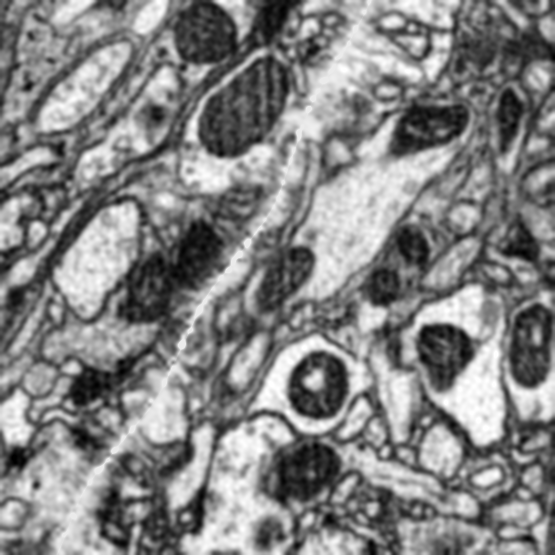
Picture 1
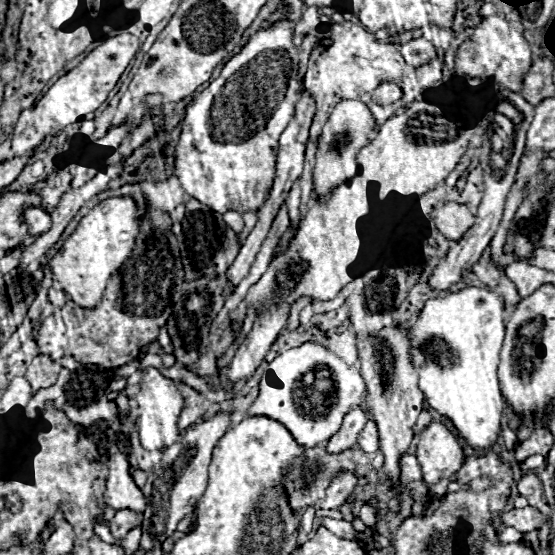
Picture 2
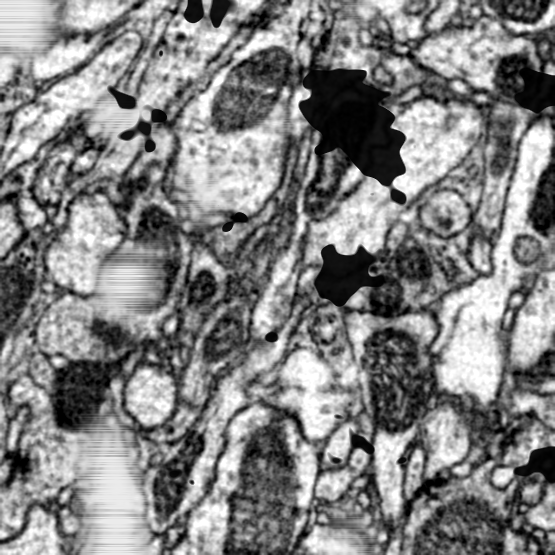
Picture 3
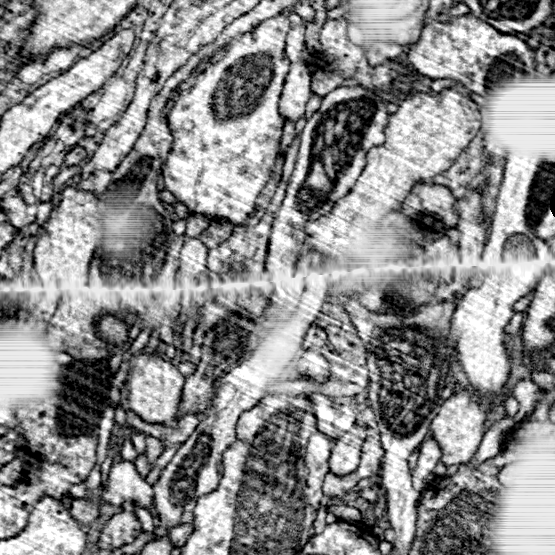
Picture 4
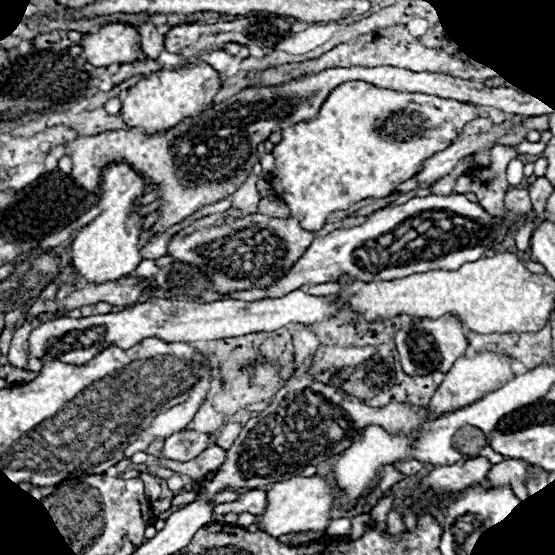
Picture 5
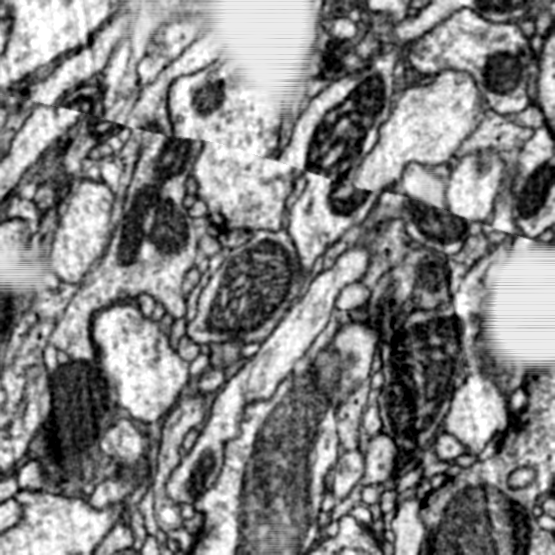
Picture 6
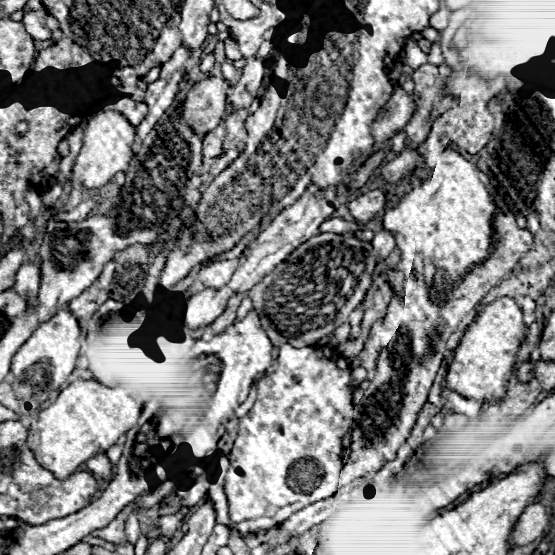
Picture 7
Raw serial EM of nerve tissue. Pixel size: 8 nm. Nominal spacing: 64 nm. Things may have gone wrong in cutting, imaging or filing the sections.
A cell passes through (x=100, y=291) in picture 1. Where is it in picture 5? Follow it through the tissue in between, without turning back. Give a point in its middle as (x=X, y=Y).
(x=160, y=102)

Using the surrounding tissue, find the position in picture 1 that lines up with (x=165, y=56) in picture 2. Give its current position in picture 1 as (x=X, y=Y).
(x=161, y=63)

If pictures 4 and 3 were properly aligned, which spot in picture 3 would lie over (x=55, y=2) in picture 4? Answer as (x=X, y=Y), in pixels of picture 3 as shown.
(x=64, y=2)

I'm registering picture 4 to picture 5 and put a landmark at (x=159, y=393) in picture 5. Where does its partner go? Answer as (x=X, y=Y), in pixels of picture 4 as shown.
(x=290, y=443)

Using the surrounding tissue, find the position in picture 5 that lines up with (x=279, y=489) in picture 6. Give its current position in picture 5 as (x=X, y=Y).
(x=117, y=410)

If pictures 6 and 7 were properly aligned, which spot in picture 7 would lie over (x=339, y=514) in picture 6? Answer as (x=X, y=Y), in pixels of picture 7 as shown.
(x=258, y=55)

